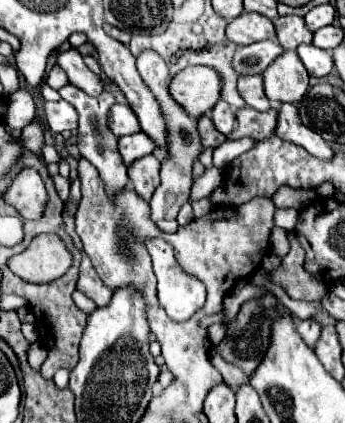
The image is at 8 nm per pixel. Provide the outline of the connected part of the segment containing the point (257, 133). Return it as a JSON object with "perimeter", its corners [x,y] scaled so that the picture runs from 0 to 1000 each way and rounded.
{"perimeter":[[[704,253],[687,262],[687,296],[658,329],[728,324],[733,333],[762,333],[762,329],[774,329],[774,319],[791,319],[791,310],[797,310],[797,296],[803,296],[797,272],[803,272],[797,258],[757,267],[728,253]]]}

